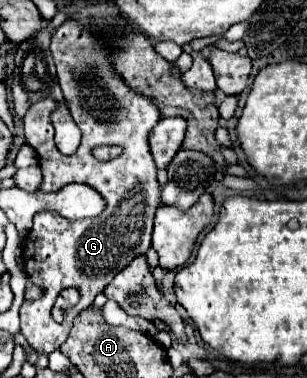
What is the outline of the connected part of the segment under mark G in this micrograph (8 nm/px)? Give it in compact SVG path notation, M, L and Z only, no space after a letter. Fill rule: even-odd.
M67 19L51 37L51 55L55 59L63 97L73 121L83 131L81 145L73 155L63 155L53 141L49 115L55 101L39 101L29 107L23 117L27 145L37 151L39 167L43 171L41 191L57 191L67 183L87 183L107 201L103 215L93 219L67 221L57 213L39 213L33 219L33 227L25 237L21 255L31 281L43 289L43 297L21 305L21 333L37 353L49 355L59 349L73 327L73 319L93 305L95 295L101 293L133 257L145 255L151 249L153 217L161 205L161 185L149 151L149 133L161 119L161 113L153 99L135 93L111 67L109 57L117 51L113 45L117 39L121 37L105 37L91 27L83 27L77 19ZM103 145L119 145L123 153L111 161L99 161L93 155L93 149ZM67 287L75 287L81 293L81 301L67 313L63 323L55 323L51 307L59 291Z

